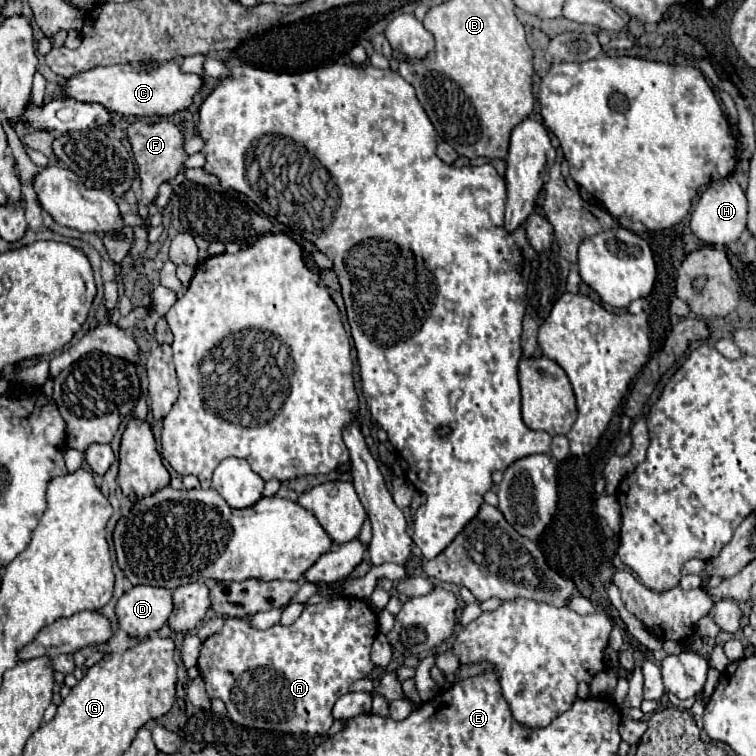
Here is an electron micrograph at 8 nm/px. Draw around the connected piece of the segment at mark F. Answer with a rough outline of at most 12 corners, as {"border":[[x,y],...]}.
{"border":[[171,121],[125,129],[141,177],[137,215],[157,187],[185,171],[183,135]]}

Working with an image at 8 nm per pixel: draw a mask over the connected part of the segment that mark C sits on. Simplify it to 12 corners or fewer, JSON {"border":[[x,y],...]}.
{"border":[[175,61],[157,69],[95,67],[63,95],[125,117],[173,115],[201,77]]}

